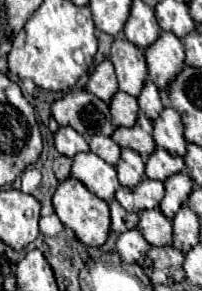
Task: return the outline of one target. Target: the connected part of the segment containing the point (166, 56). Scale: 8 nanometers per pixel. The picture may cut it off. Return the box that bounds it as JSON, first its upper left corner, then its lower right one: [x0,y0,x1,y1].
[144,32,184,90]

